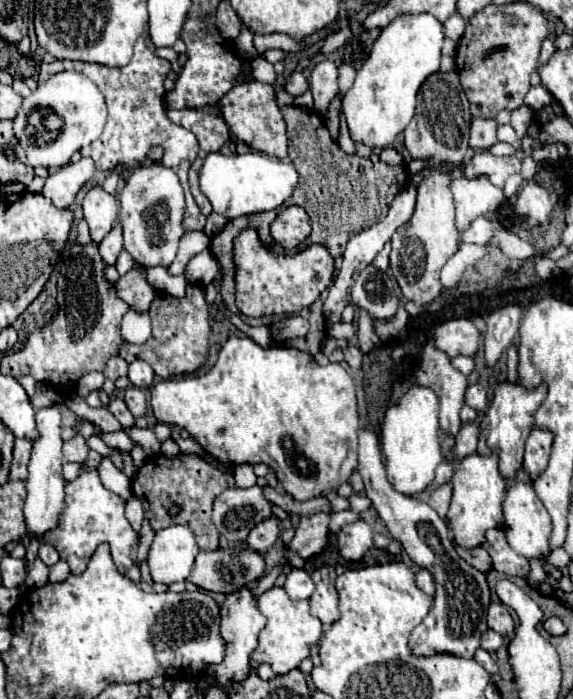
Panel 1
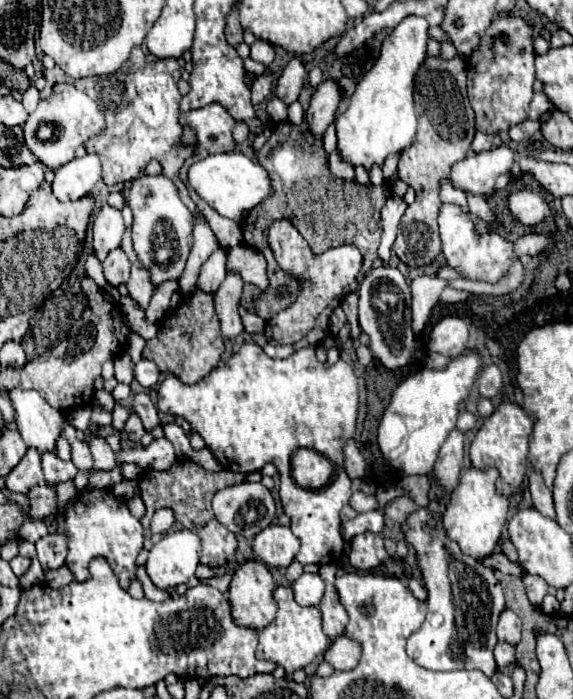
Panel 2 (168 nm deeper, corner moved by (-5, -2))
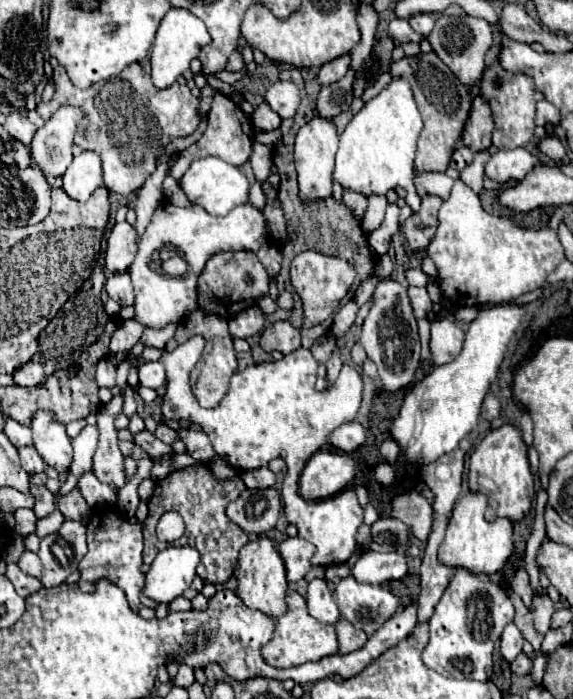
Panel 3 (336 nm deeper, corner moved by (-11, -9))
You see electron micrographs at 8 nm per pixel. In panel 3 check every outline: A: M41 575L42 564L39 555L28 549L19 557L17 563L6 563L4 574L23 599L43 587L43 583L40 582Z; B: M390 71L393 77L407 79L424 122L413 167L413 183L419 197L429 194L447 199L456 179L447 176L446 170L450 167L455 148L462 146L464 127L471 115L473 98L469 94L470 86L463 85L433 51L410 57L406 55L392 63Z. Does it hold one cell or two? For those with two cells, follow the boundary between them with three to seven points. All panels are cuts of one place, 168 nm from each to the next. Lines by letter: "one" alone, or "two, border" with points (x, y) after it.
A: two, border (16, 563), (25, 573), (39, 579)
B: two, border (445, 173), (429, 171), (414, 175)

